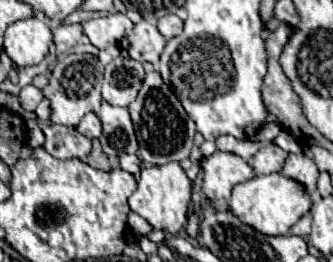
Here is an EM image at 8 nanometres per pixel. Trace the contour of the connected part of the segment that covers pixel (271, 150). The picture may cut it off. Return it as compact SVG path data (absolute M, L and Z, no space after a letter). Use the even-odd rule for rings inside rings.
M275 143L263 145L251 159L251 167L255 171L255 175L263 175L263 173L277 173L283 169L285 165L285 157L287 153L277 147Z

